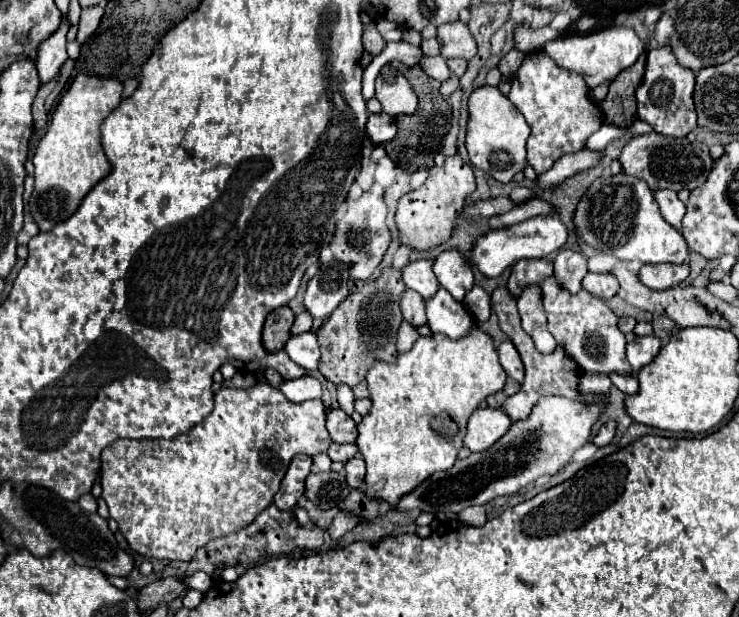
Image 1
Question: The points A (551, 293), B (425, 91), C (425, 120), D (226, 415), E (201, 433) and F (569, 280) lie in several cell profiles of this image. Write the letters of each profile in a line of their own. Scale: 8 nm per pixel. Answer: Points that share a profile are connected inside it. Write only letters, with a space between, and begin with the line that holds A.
A
B C
D E
F

